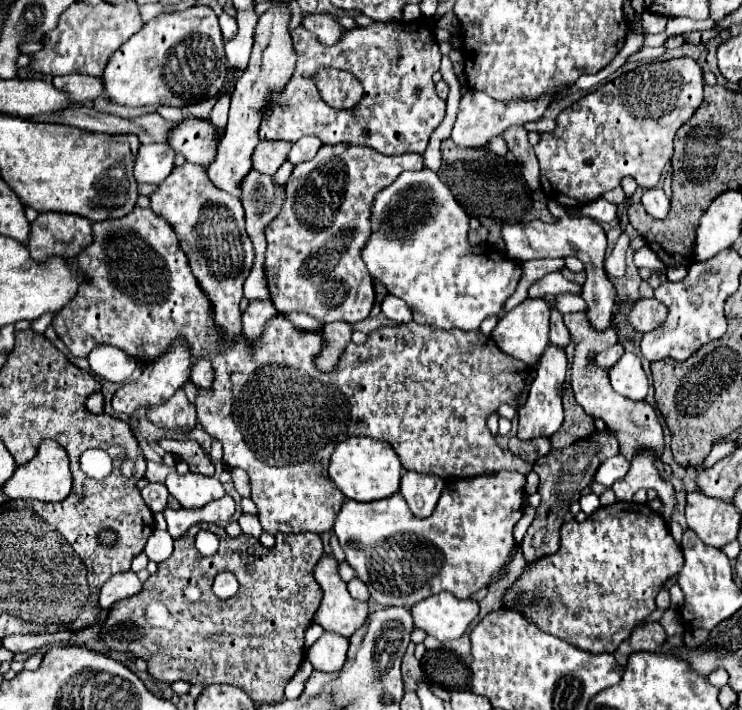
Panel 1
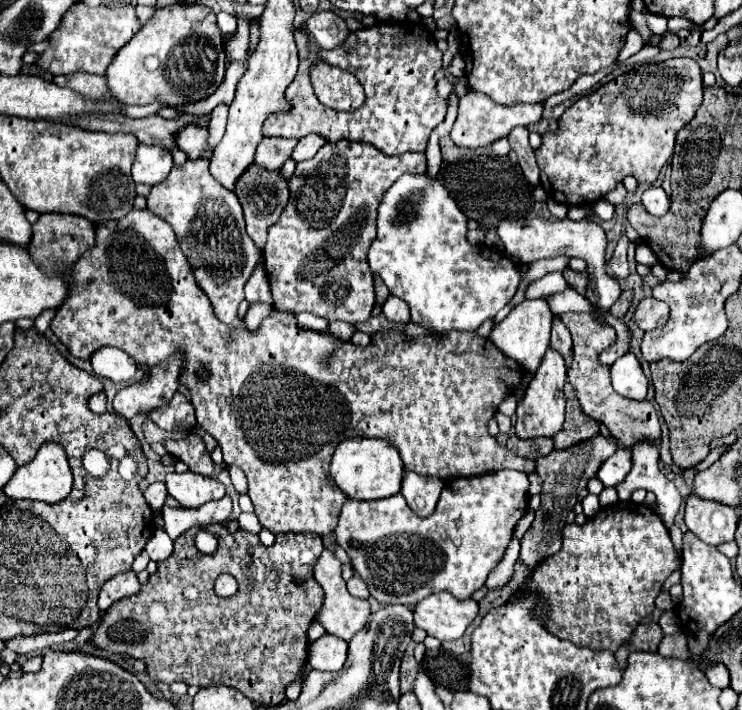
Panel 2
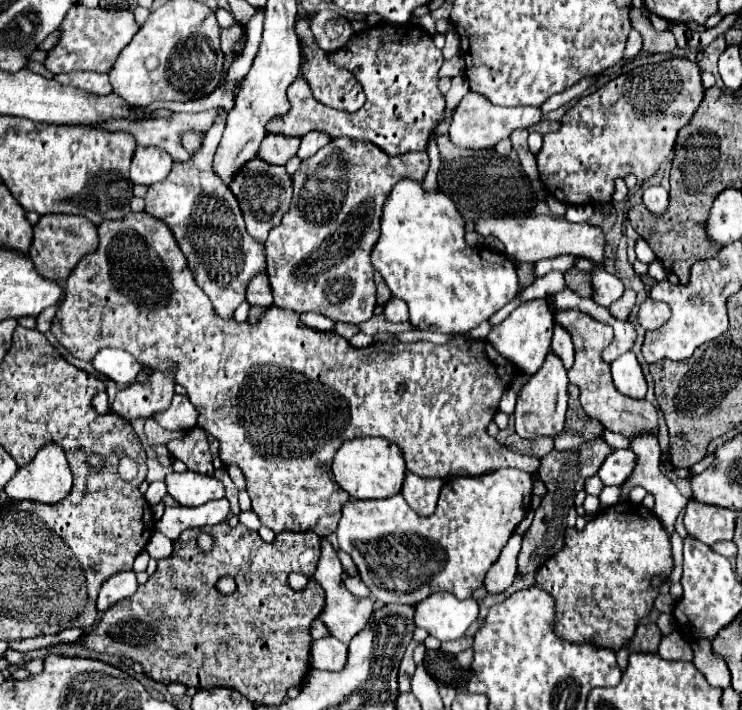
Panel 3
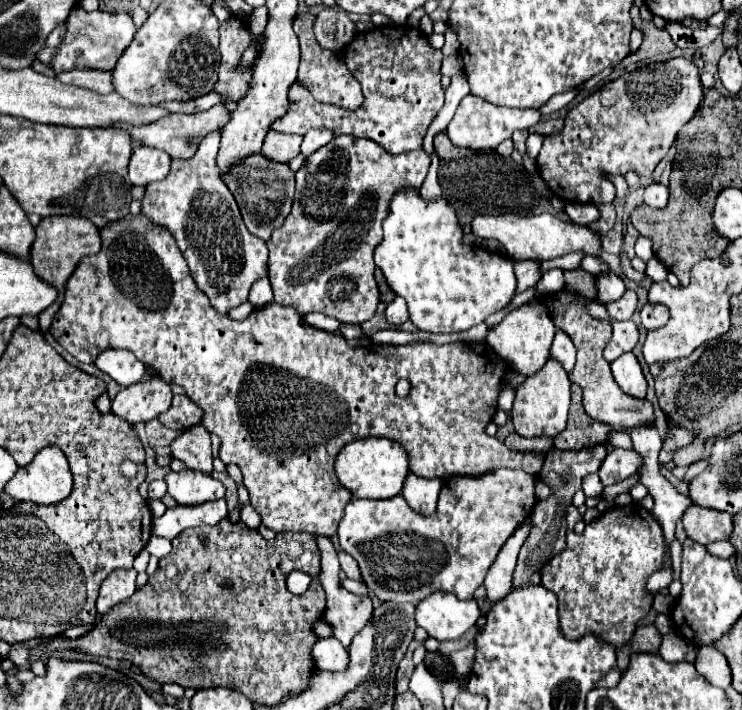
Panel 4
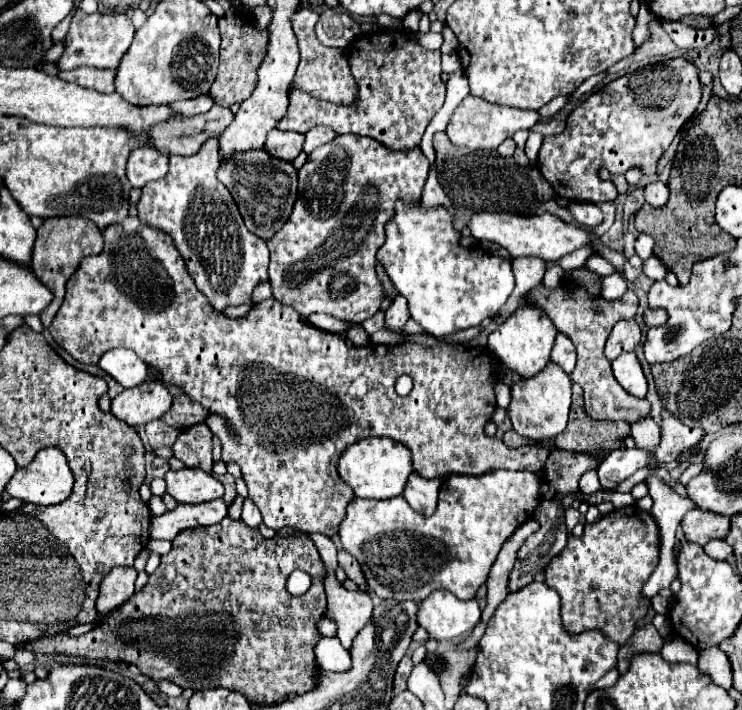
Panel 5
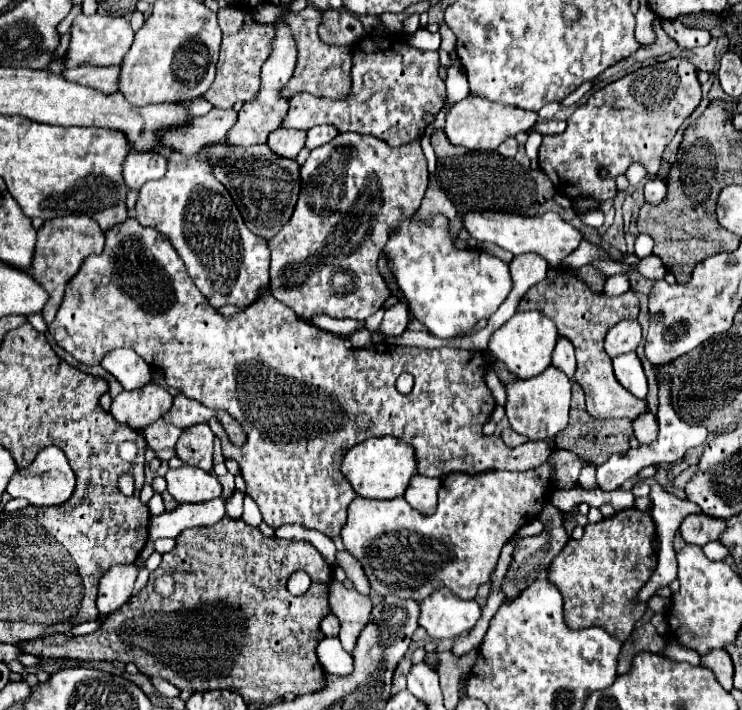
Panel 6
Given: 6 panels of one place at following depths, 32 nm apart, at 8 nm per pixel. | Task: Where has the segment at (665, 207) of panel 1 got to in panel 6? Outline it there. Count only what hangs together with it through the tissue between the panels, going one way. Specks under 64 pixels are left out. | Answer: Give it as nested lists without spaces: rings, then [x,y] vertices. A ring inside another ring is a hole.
[[[650,180],[644,186],[644,198],[648,204],[654,204],[654,206],[664,202],[666,192],[668,192],[668,188],[666,188],[666,182],[662,182],[662,180]]]

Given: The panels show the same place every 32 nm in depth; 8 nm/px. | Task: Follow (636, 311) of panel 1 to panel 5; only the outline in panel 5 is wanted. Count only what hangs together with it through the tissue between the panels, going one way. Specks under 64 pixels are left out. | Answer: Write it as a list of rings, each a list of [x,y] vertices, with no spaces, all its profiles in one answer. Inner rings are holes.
[[[646,308],[644,310],[644,324],[648,328],[664,326],[666,324],[666,312],[664,312],[664,308]]]

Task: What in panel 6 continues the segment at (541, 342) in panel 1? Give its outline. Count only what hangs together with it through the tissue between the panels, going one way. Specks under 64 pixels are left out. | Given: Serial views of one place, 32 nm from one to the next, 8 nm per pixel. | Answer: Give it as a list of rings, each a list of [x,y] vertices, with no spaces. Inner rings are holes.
[[[518,310],[512,316],[512,320],[502,324],[490,336],[488,350],[498,360],[502,360],[512,374],[516,374],[522,380],[528,380],[532,376],[538,376],[540,372],[544,372],[550,366],[550,356],[556,346],[556,338],[558,338],[556,324],[552,320],[548,320],[548,316],[544,316],[540,310],[526,310],[526,312]]]

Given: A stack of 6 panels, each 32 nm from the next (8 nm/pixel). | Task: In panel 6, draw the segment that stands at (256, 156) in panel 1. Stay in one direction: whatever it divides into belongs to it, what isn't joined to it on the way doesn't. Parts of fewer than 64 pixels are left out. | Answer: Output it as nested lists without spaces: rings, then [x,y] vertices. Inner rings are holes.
[[[278,128],[276,132],[272,132],[272,136],[268,136],[268,146],[278,156],[294,160],[300,154],[300,150],[304,148],[304,140],[306,140],[306,132]]]

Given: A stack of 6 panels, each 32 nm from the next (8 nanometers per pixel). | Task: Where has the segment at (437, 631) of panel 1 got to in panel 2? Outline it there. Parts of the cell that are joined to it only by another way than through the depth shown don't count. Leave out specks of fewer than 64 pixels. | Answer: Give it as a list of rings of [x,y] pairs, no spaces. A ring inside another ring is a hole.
[[[448,592],[432,594],[414,608],[414,624],[438,640],[460,638],[478,616],[478,602],[456,600]]]

